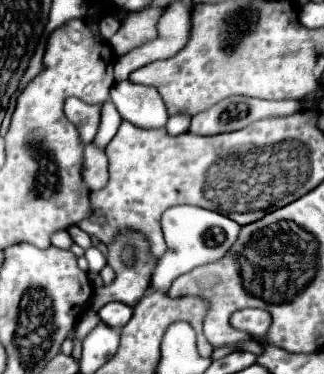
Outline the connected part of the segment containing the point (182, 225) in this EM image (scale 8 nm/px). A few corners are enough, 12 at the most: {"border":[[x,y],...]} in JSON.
{"border":[[198,206],[162,214],[168,250],[152,288],[222,260],[236,242],[234,220]]}

